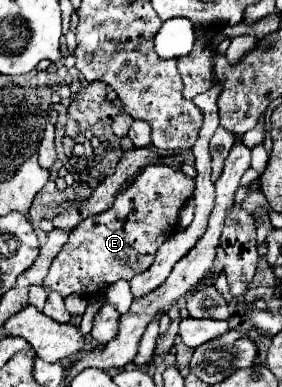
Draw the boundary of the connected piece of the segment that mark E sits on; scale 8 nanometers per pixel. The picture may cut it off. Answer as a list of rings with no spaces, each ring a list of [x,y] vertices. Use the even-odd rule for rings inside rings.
[[[151,164],[115,198],[113,208],[103,214],[89,216],[69,234],[67,244],[61,248],[45,278],[45,290],[59,292],[63,298],[69,294],[89,296],[115,284],[119,278],[131,280],[145,272],[155,258],[157,248],[177,230],[177,214],[183,204],[193,196],[195,180],[181,170],[165,164]]]

